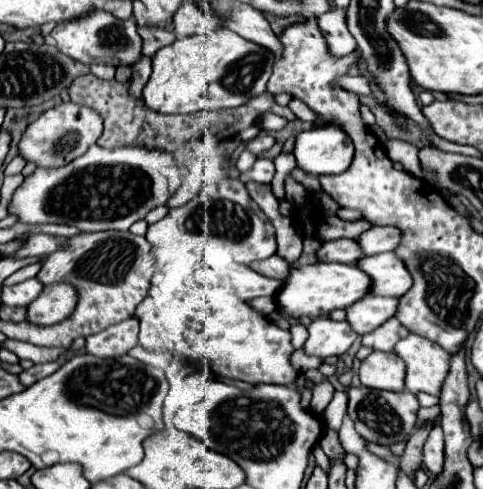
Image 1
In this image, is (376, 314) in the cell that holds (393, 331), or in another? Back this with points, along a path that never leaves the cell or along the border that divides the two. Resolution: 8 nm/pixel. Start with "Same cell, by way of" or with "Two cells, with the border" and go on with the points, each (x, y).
Two cells, with the border (362, 336), (369, 334), (370, 332), (372, 332), (372, 330), (378, 328), (378, 326), (384, 324), (384, 322), (387, 322), (390, 318), (395, 317)

